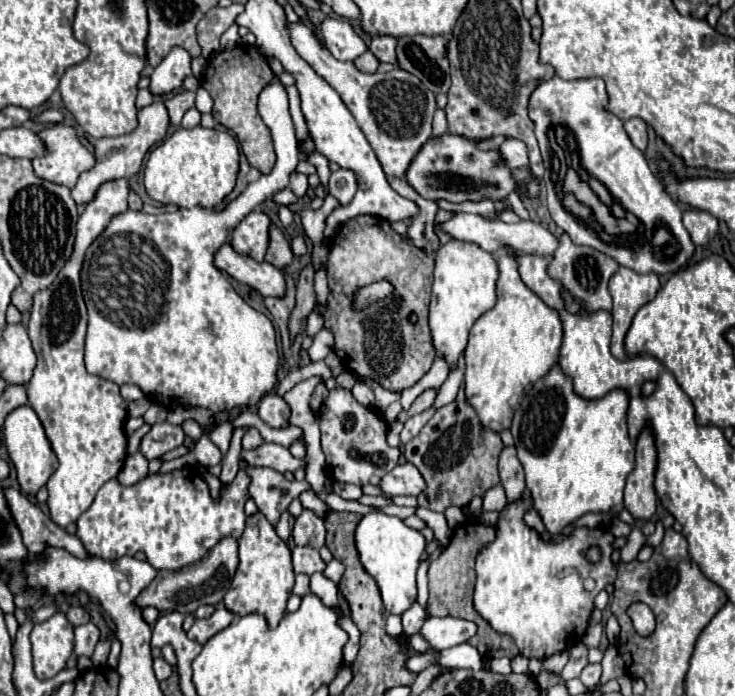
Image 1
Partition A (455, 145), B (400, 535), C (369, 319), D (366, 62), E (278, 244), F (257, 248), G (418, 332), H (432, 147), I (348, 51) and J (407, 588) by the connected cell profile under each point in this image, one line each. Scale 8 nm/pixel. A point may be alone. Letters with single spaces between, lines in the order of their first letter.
A H
B J
C G
D
E
F
I

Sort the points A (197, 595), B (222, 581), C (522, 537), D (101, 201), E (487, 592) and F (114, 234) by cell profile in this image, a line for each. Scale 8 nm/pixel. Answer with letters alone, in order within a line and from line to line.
A B
C E
D
F

